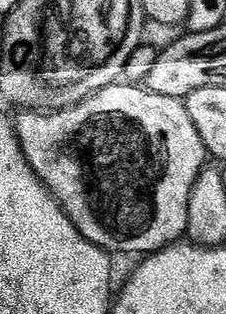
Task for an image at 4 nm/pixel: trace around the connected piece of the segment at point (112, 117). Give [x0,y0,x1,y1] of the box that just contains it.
[16,82,208,254]

